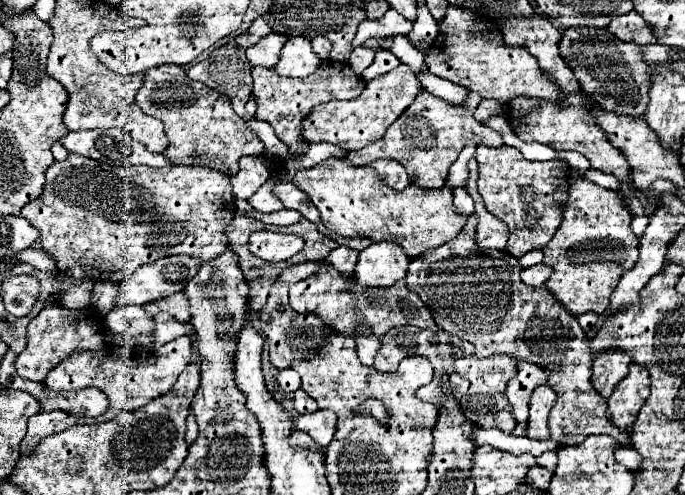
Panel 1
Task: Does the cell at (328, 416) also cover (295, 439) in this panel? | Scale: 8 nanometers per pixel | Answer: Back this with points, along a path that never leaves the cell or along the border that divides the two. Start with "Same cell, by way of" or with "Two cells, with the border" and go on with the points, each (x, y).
Two cells, with the border (295, 430), (300, 430), (304, 433), (308, 433), (308, 435), (310, 435), (310, 437), (312, 437), (312, 439), (314, 439), (314, 441), (323, 450)

